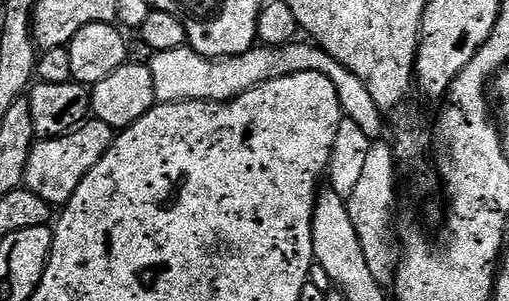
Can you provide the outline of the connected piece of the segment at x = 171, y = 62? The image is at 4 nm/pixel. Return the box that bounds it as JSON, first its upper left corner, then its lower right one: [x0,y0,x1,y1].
[150,40,343,103]

